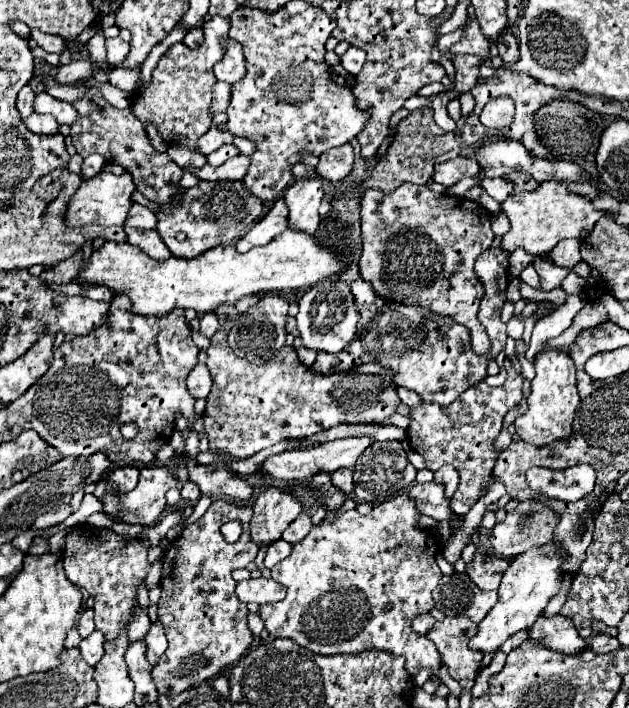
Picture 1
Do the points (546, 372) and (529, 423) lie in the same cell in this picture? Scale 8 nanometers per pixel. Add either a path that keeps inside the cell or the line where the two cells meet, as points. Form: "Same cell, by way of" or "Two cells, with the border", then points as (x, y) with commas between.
Same cell, by way of (536, 396)

